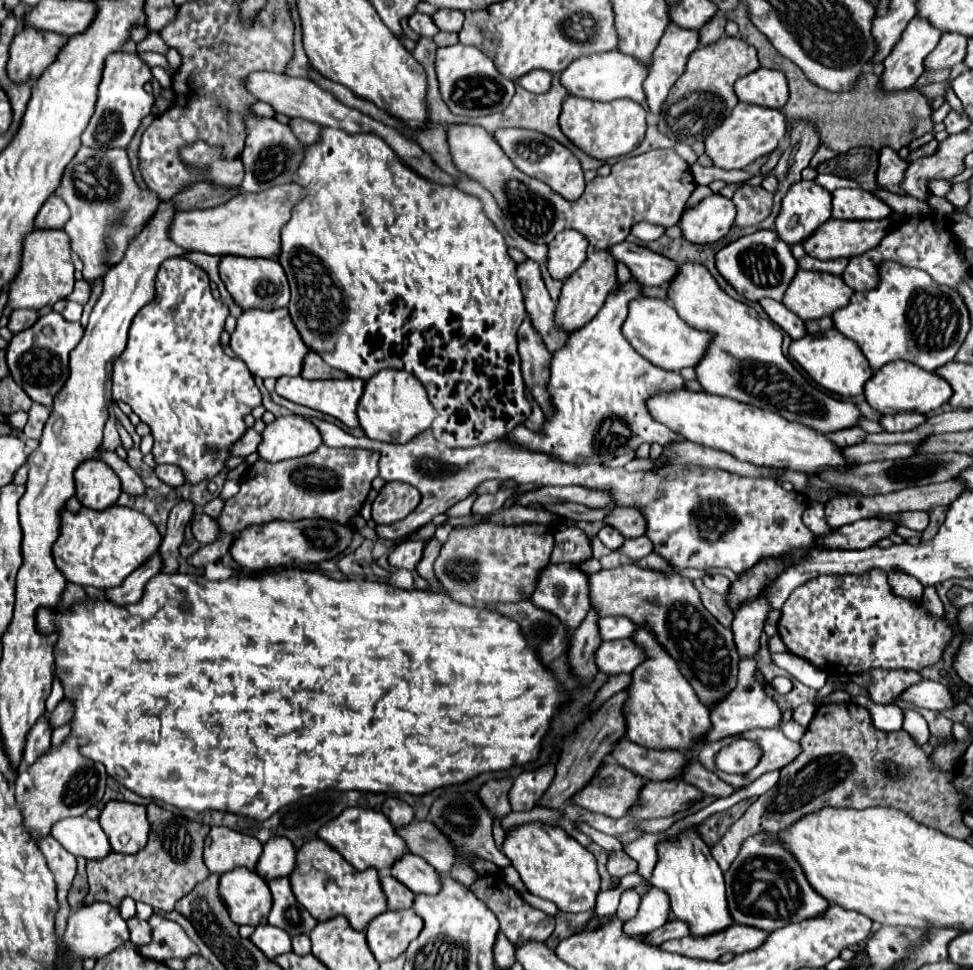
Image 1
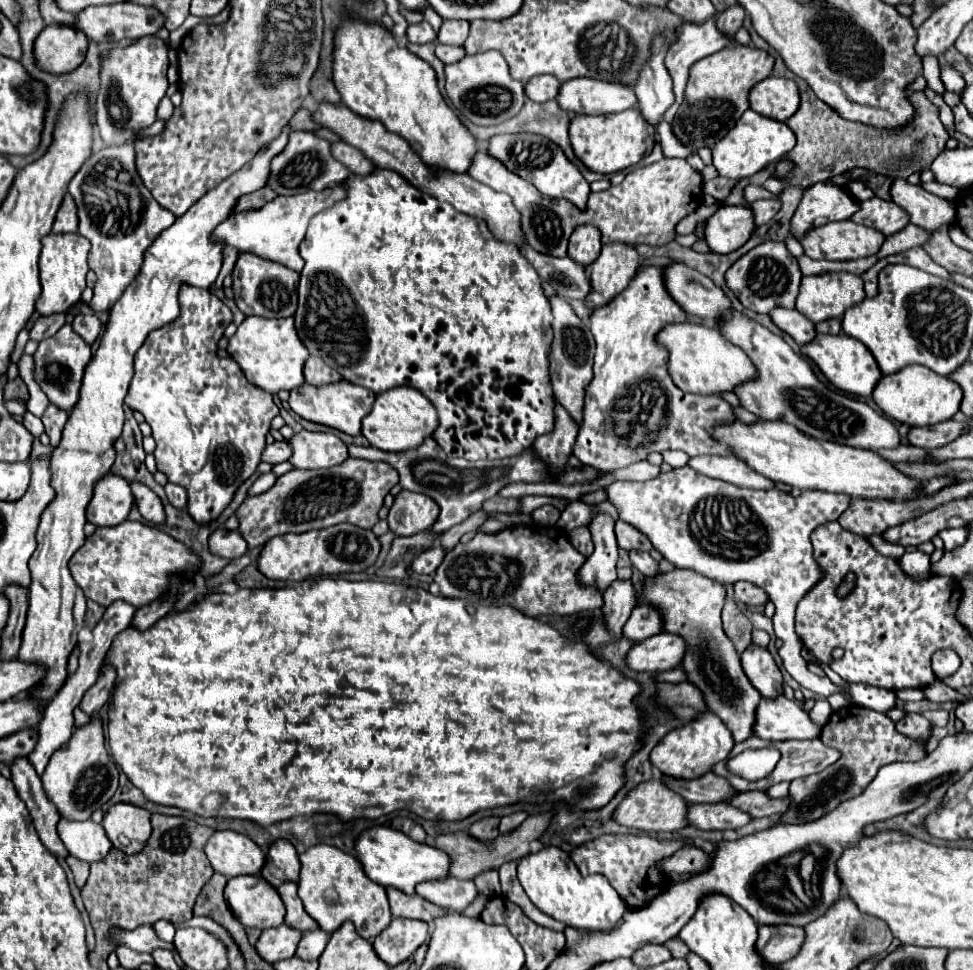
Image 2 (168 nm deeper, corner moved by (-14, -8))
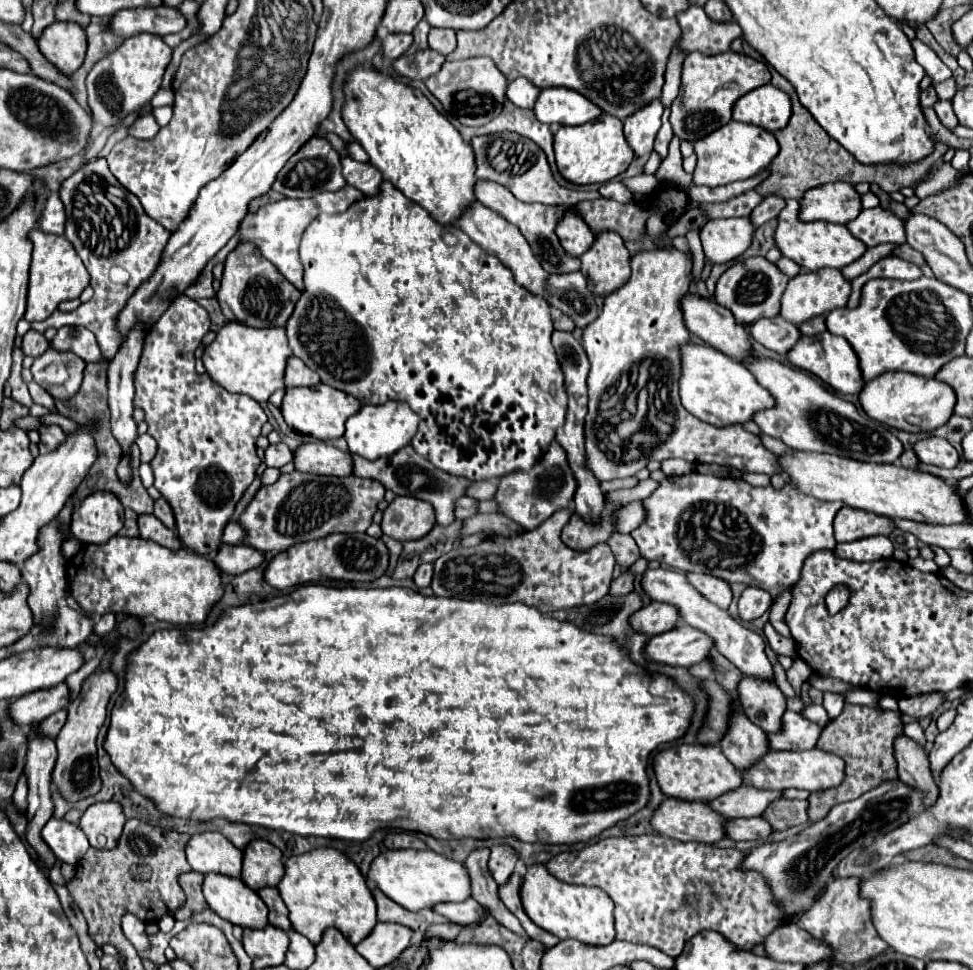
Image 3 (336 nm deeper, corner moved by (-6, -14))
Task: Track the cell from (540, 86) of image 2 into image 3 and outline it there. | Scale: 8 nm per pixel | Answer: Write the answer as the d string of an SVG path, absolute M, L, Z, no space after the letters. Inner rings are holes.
M515 78L507 86L507 100L511 100L519 108L533 108L539 92L541 90L535 88L527 78Z

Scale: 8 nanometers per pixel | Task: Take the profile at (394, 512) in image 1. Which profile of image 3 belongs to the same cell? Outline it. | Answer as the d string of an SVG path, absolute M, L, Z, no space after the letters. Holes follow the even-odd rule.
M397 496L383 512L383 534L395 540L419 540L431 532L435 526L435 510L429 502Z

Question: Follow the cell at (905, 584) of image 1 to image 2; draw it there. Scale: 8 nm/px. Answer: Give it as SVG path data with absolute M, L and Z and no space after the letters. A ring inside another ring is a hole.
M915 550L915 552L905 552L903 558L899 560L899 566L907 576L921 580L921 578L925 578L925 574L929 574L931 560L929 560L929 554Z

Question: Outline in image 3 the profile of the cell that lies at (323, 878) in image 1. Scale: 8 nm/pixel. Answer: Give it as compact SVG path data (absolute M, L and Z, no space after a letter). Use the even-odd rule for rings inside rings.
M315 848L311 852L291 856L285 860L285 874L277 886L285 906L289 908L289 920L295 932L307 936L317 944L327 928L337 928L355 946L377 924L375 900L365 884L365 878L355 862L335 848Z

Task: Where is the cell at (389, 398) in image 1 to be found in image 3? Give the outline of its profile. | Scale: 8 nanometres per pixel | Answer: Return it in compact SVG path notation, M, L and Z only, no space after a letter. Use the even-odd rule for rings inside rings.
M391 400L381 406L367 404L367 406L361 406L359 412L353 414L345 422L345 440L349 444L351 454L359 454L369 460L377 460L381 456L391 456L397 450L401 450L403 446L407 446L411 442L411 438L417 434L417 426L419 426L419 416L405 402Z

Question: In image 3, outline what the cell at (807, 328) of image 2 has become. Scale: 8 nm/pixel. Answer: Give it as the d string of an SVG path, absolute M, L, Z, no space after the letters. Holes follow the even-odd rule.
M781 316L759 318L755 324L749 326L749 332L759 344L777 354L787 354L801 336L799 328Z

